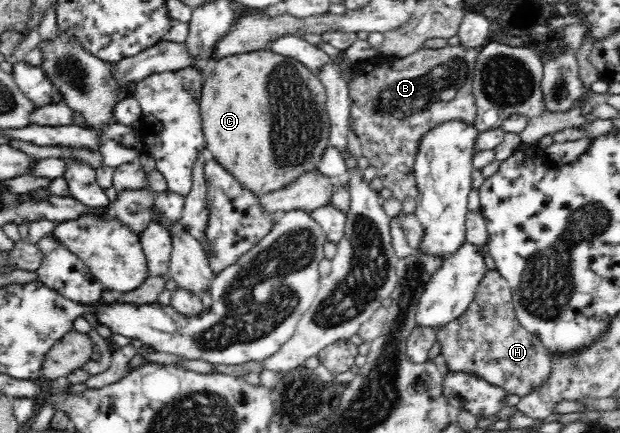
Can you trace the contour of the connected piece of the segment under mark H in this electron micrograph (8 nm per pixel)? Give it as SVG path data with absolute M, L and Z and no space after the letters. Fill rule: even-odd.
M488 269L485 272L468 310L460 318L438 327L437 331L436 341L440 341L440 345L442 345L441 354L444 355L448 370L452 372L465 372L477 376L494 386L506 389L510 395L518 396L526 396L528 392L532 392L550 380L552 355L536 335L529 333L518 322L510 285L497 269Z

